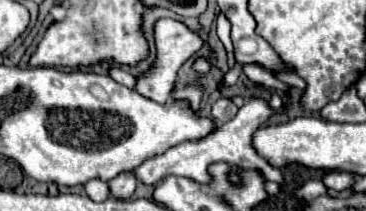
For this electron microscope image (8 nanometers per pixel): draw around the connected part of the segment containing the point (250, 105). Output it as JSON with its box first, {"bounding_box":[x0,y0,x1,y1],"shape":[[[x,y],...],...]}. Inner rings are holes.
{"bounding_box":[135,99,285,185],"shape":[[[251,99],[239,109],[239,113],[231,121],[219,125],[219,129],[215,129],[211,137],[205,137],[203,141],[185,141],[183,145],[177,145],[175,149],[169,149],[167,153],[159,157],[147,159],[139,169],[135,169],[135,177],[145,185],[155,185],[167,175],[179,175],[179,177],[187,177],[197,183],[203,183],[207,181],[207,165],[225,161],[225,163],[233,163],[243,169],[259,169],[267,177],[267,181],[283,183],[283,173],[279,173],[279,169],[271,169],[271,165],[267,165],[267,161],[263,161],[263,157],[259,157],[255,149],[251,149],[251,133],[255,133],[255,129],[263,125],[269,117],[273,117],[275,113],[283,113],[283,109],[285,107],[275,111],[269,107],[267,101]]]}

